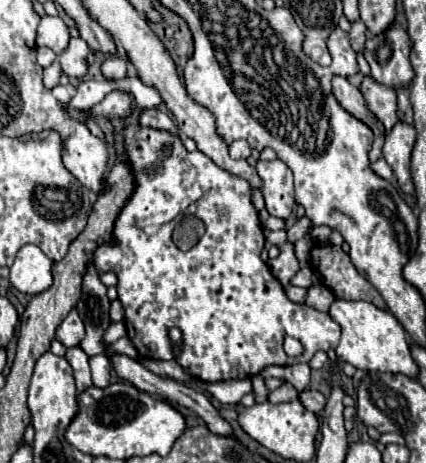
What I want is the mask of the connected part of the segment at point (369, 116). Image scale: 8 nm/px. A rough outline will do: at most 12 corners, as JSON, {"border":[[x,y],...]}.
{"border":[[333,78],[333,96],[375,132],[371,160],[381,156],[383,124],[367,108],[359,88]]}

